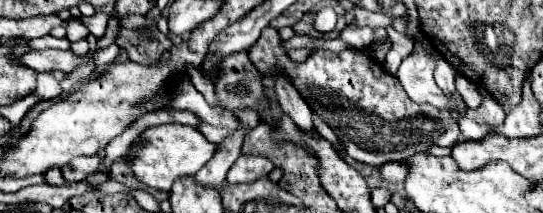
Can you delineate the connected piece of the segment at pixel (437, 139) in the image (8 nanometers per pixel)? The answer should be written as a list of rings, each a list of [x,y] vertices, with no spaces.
[[[266,27],[260,39],[250,47],[248,57],[262,75],[286,75],[310,109],[332,127],[344,143],[346,155],[352,159],[366,165],[384,165],[390,161],[404,161],[410,153],[428,151],[430,145],[452,147],[460,141],[458,123],[446,109],[440,109],[438,117],[398,115],[392,101],[396,77],[386,73],[382,63],[368,53],[358,53],[354,49],[342,49],[340,53],[314,51],[304,63],[296,63],[282,43],[278,31]]]

